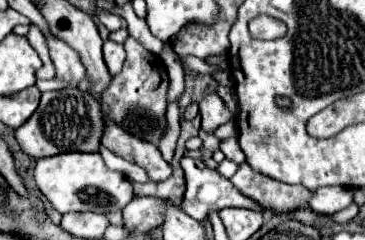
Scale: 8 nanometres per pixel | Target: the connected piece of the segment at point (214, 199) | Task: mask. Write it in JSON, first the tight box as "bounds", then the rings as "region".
{"bounds":[177,156,269,221],"region":[[[184,156],[180,164],[184,171],[186,189],[183,203],[177,207],[181,207],[181,211],[191,215],[193,219],[205,221],[211,211],[221,211],[225,207],[245,207],[245,209],[253,209],[253,211],[261,211],[261,213],[269,211],[269,209],[261,209],[261,205],[253,203],[251,197],[245,197],[237,187],[233,187],[233,183],[229,179],[225,179],[221,173],[217,173],[217,169],[207,167],[201,159],[191,159],[191,157]]]}

